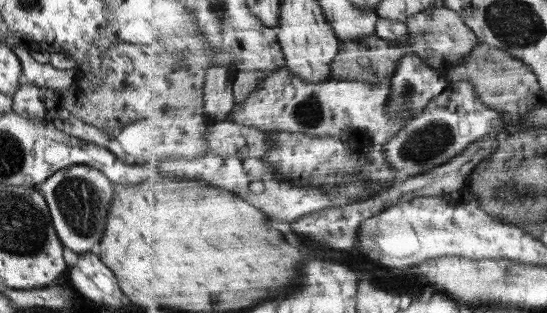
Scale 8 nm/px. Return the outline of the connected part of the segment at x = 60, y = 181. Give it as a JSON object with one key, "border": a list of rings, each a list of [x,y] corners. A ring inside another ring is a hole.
{"border":[[[82,164],[65,166],[48,175],[37,188],[45,200],[60,244],[76,254],[96,252],[104,228],[105,214],[113,197],[112,190],[115,189],[104,174]]]}

